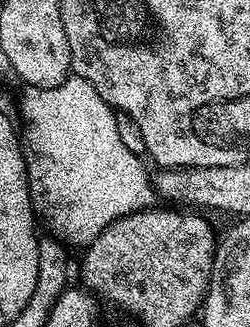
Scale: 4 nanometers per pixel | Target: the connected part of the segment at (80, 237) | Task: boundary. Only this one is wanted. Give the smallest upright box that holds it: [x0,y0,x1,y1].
[21,75,157,247]

